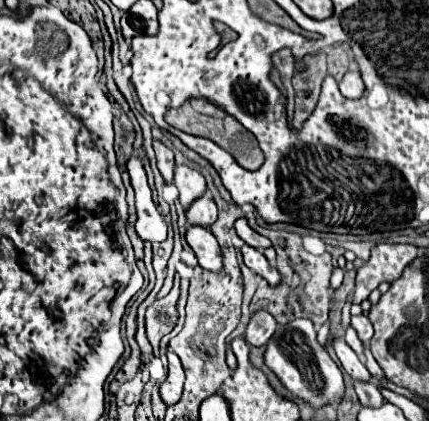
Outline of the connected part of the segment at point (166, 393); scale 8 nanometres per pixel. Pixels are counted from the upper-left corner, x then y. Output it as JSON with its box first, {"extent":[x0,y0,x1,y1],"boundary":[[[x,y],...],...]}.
{"extent":[161,351,185,405],"boundary":[[[167,351],[167,361],[169,361],[169,375],[161,385],[161,399],[167,405],[173,405],[181,397],[185,375],[183,375],[183,367],[181,367],[179,357],[173,351]]]}

